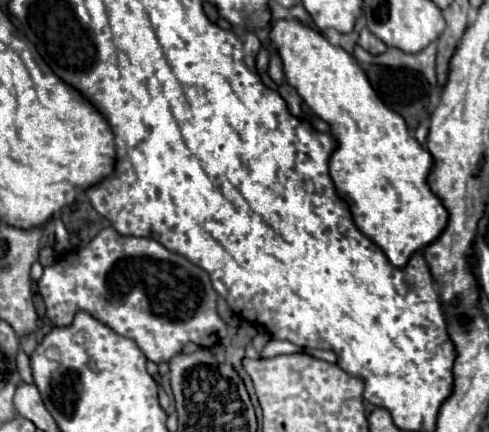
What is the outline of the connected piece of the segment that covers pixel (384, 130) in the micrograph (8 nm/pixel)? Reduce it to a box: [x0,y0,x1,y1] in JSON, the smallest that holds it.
[269,21,449,269]

